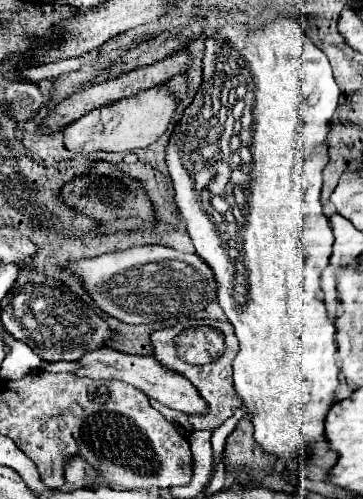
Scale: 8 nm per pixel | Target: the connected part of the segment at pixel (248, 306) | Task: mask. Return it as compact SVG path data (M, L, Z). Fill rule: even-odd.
M278 17L254 33L246 33L242 25L226 25L216 37L206 41L204 83L174 127L166 147L178 215L186 223L196 255L210 265L214 279L218 281L218 303L240 341L240 353L234 359L234 385L252 417L256 429L254 439L264 451L280 457L292 477L304 475L298 457L300 449L304 445L324 441L324 417L332 407L332 397L340 383L334 323L328 319L324 291L320 287L322 269L328 265L334 243L332 229L320 201L324 185L322 171L326 165L324 139L328 133L328 121L338 105L338 97L340 91L332 77L328 57L302 33L294 17ZM242 109L250 109L250 121L246 127L250 129L248 149L252 159L264 159L270 151L270 167L252 167L250 189L244 187L246 199L238 201L230 213L212 213L208 201L198 201L190 169L186 169L184 161L190 161L190 153L216 145L222 139L226 123L236 123L238 117L242 117Z

